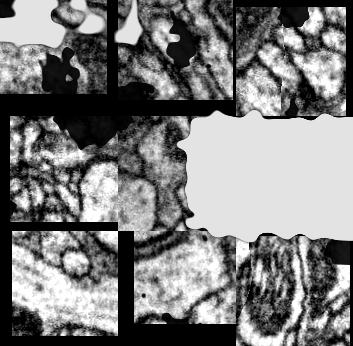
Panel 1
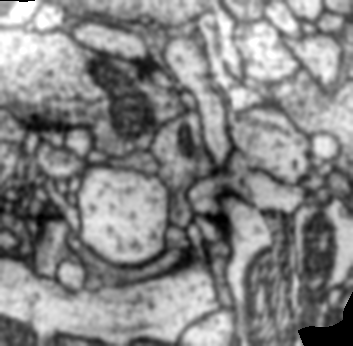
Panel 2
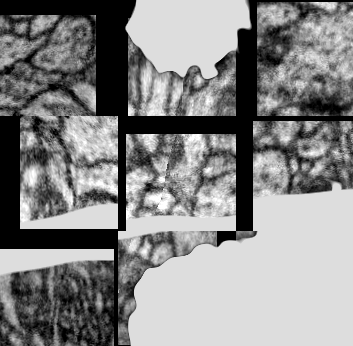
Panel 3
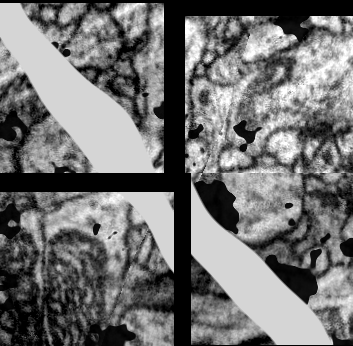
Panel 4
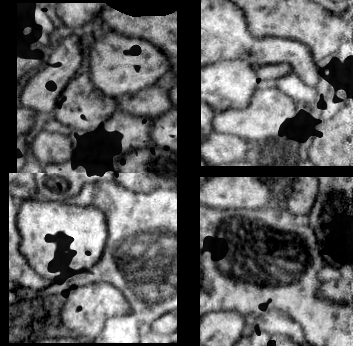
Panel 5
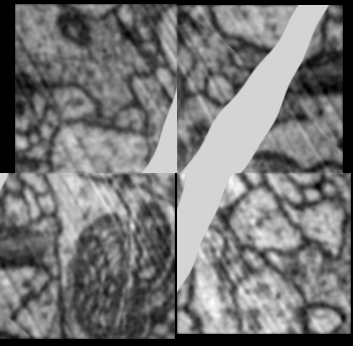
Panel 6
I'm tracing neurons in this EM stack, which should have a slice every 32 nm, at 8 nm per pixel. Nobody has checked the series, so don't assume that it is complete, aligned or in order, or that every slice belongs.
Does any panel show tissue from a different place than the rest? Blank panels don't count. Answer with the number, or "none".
5

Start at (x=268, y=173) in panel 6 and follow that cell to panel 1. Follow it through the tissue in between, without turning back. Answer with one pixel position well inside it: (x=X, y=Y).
(x=270, y=55)

